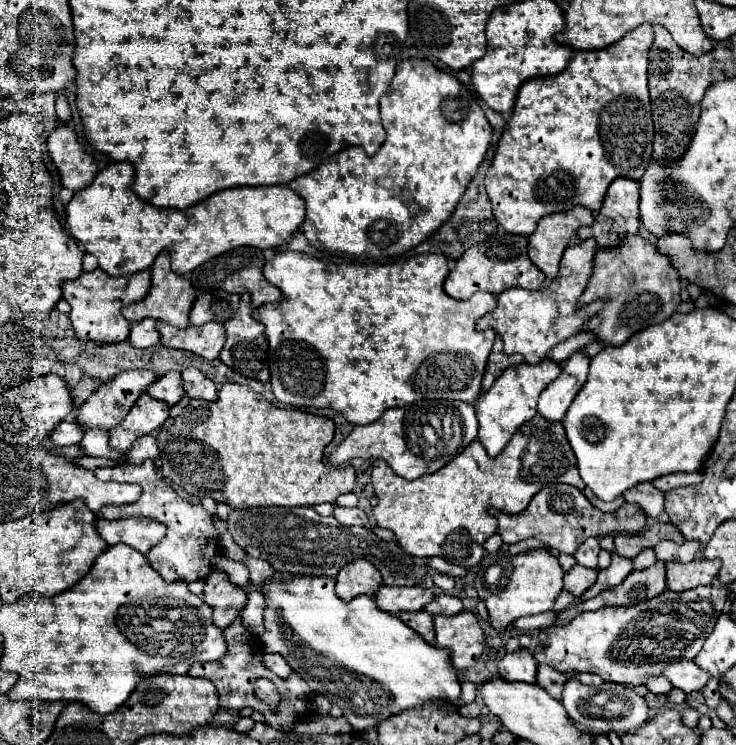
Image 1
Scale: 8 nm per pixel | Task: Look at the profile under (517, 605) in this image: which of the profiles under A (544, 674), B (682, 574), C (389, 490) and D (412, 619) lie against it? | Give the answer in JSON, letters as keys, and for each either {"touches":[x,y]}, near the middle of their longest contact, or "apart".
{"A":"apart","B":"apart","C":{"touches":[480,560]},"D":"apart"}

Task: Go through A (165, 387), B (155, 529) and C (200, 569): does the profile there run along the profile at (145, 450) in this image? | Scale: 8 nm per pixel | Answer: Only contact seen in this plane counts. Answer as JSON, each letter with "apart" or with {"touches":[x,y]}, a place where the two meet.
{"A":"apart","B":"apart","C":{"touches":[140,464]}}

